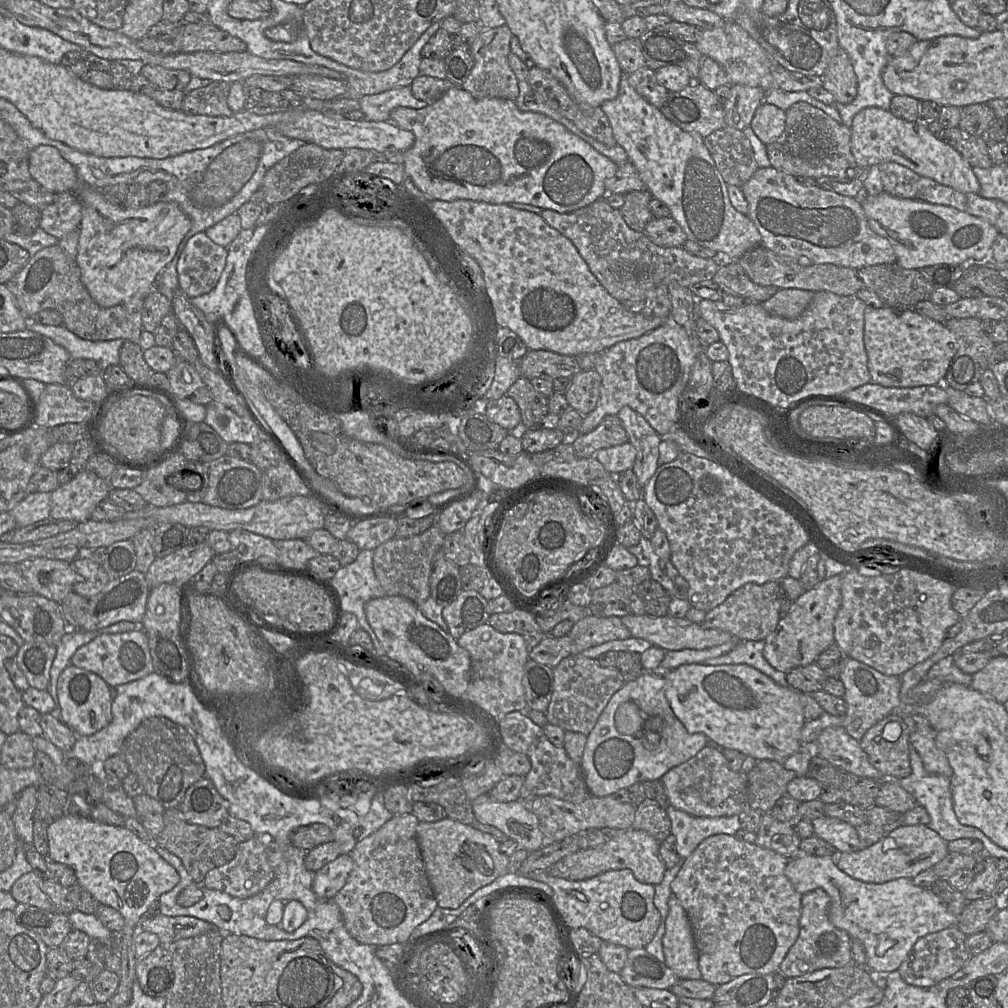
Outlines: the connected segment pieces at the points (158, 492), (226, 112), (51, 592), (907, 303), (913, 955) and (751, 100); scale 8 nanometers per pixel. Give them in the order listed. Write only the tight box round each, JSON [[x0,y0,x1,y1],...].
[[134,452,187,507],[181,81,234,117],[18,558,78,604],[856,262,934,310],[898,926,969,988],[724,84,767,130]]

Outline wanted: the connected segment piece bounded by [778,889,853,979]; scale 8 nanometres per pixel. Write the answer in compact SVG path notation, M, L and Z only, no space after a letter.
M815 889L802 895L799 935L778 970L786 979L810 974L824 968L841 968L853 963L851 937L830 921L829 905L830 897L823 889Z

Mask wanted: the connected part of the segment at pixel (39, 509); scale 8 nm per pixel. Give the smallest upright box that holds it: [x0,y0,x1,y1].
[10,493,51,528]

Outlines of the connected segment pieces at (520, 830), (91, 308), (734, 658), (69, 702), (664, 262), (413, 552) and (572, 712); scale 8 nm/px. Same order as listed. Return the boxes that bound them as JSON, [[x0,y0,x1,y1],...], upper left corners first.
[[471,793,545,852],[6,244,144,343],[697,640,789,687],[57,665,112,736],[541,197,720,301],[373,523,444,604],[545,654,624,735]]

